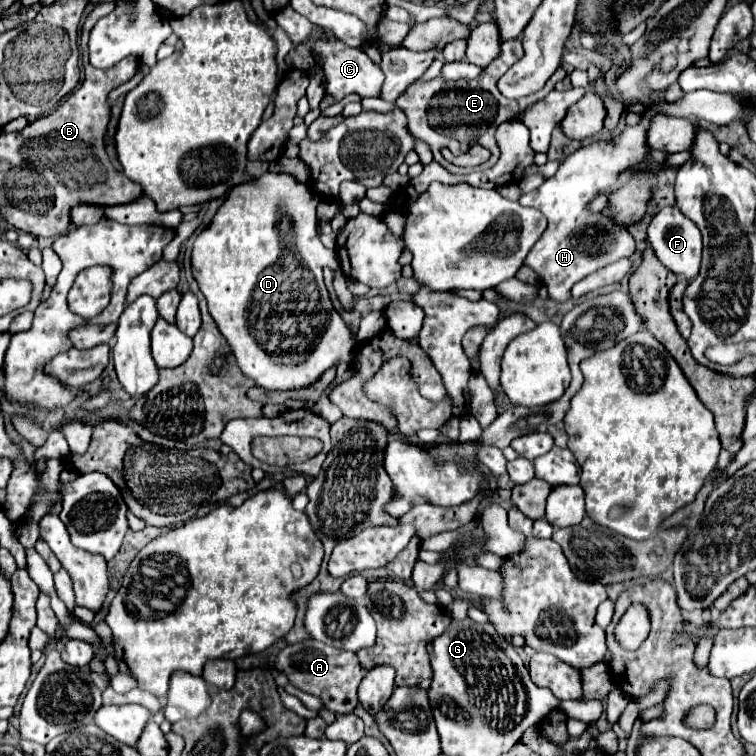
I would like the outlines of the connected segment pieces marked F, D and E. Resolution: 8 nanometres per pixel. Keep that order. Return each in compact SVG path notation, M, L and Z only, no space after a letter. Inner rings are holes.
M678 205L664 207L660 213L652 217L652 223L648 225L648 241L654 247L656 257L662 265L666 265L670 271L674 271L678 277L684 277L686 281L694 279L700 269L700 255L702 255L702 237L694 221L686 219L686 215L678 209Z
M268 171L268 173L260 175L256 181L252 181L252 183L242 183L238 187L232 187L228 197L226 197L226 201L224 201L224 205L220 205L218 213L214 215L212 225L208 225L196 237L196 241L194 241L194 249L192 249L192 275L198 281L200 291L204 293L204 297L208 301L210 315L216 321L222 337L230 343L230 349L232 349L232 353L236 357L238 369L246 377L250 377L256 387L262 387L262 389L268 389L268 391L290 391L290 389L310 387L312 383L316 383L320 379L320 375L324 371L328 371L336 363L340 363L340 361L352 363L354 361L354 349L358 345L358 339L350 331L350 327L344 323L340 313L334 309L334 305L330 301L330 295L326 291L326 285L324 285L324 277L322 277L322 269L324 267L338 269L340 261L338 261L338 255L336 255L334 249L328 249L320 241L316 241L318 239L318 235L316 235L316 223L318 223L318 219L316 219L316 205L318 205L318 201L320 199L304 183L298 183L292 175Z
M510 39L506 43L502 43L502 55L482 71L482 75L474 81L454 81L448 83L442 77L430 79L430 81L414 81L396 101L396 105L406 113L408 117L408 129L412 131L412 135L416 135L418 139L426 141L434 153L434 161L444 161L442 157L442 135L450 135L454 137L456 127L498 127L504 121L510 121L518 111L524 111L526 107L530 107L532 103L536 103L538 99L542 99L548 91L553 91L555 85L562 81L568 73L563 69L557 69L556 72L548 80L548 85L530 95L530 97L522 97L516 101L510 101L506 97L500 95L500 91L496 89L496 81L508 71L508 67L512 67L518 59L522 59L524 49L522 49L522 39ZM448 117L454 117L452 123Z

